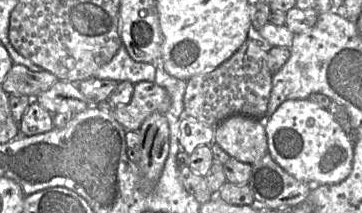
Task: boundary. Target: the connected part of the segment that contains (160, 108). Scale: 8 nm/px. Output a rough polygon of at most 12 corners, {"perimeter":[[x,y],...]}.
{"perimeter":[[154,81],[134,84],[128,104],[104,108],[126,129],[139,130],[171,105]]}

